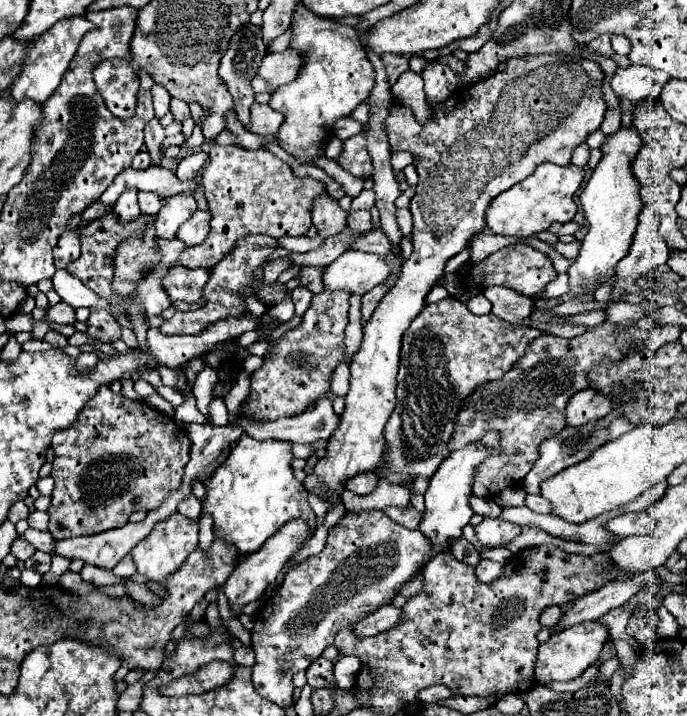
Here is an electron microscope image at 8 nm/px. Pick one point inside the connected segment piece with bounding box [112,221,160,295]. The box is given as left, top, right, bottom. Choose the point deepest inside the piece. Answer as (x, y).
(135, 256)

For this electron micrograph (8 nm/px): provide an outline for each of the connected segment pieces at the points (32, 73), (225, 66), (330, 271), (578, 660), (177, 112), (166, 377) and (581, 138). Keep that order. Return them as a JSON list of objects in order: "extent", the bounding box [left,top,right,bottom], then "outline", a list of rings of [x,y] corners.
[{"extent":[12,17,96,103],"outline":[[[76,17],[76,19],[64,19],[64,23],[58,23],[56,27],[52,27],[52,31],[46,31],[44,35],[40,35],[32,43],[32,49],[26,57],[26,63],[22,65],[22,73],[12,83],[12,97],[16,101],[30,97],[38,103],[44,103],[60,85],[60,79],[66,73],[72,57],[76,55],[76,49],[80,45],[82,37],[92,29],[96,29],[96,27],[86,17]]]},{"extent":[218,25,266,125],"outline":[[[248,25],[248,27],[240,27],[232,35],[224,57],[220,59],[220,71],[218,73],[234,97],[234,111],[236,111],[238,121],[242,125],[248,125],[248,119],[250,119],[250,107],[254,103],[254,91],[250,87],[250,81],[256,77],[256,67],[260,65],[264,55],[266,55],[266,49],[262,43],[262,29],[258,25]]]},{"extent":[324,251,392,293],"outline":[[[346,251],[324,269],[326,289],[346,289],[350,293],[368,293],[372,287],[388,281],[392,267],[378,253]]]},{"extent":[536,621,608,683],"outline":[[[586,621],[586,623],[580,623],[576,627],[554,633],[546,643],[542,643],[538,647],[536,679],[540,683],[544,683],[544,681],[568,681],[568,679],[582,675],[582,671],[588,665],[596,663],[606,641],[608,641],[608,627],[600,621]]]},{"extent":[170,99,190,121],"outline":[[[172,99],[172,103],[170,103],[170,111],[174,113],[174,119],[176,119],[176,121],[184,121],[184,119],[190,117],[188,103],[182,101],[182,99]]]},{"extent":[156,367,178,387],"outline":[[[156,367],[156,371],[160,373],[164,385],[170,385],[170,387],[178,385],[178,375],[174,373],[174,369],[170,369],[170,367]]]},{"extent":[304,55,606,495],"outline":[[[526,55],[526,57],[520,57],[520,59],[510,59],[508,61],[508,69],[504,73],[496,73],[480,83],[474,83],[470,87],[460,87],[452,97],[448,97],[444,103],[440,103],[440,107],[432,107],[434,113],[432,113],[432,119],[426,123],[426,125],[420,125],[416,123],[410,107],[404,107],[404,105],[398,105],[394,103],[392,105],[392,115],[388,115],[388,141],[392,143],[392,151],[412,151],[416,155],[414,159],[414,165],[416,165],[416,171],[420,175],[420,181],[416,185],[416,195],[412,197],[410,201],[410,211],[412,211],[412,217],[414,217],[414,231],[412,231],[412,243],[414,243],[414,253],[408,261],[404,261],[402,265],[402,273],[398,277],[398,281],[394,283],[394,287],[386,293],[386,297],[380,301],[380,305],[376,307],[376,311],[372,313],[370,321],[364,323],[364,339],[362,339],[362,345],[360,345],[360,351],[352,357],[352,363],[350,363],[350,371],[352,371],[352,377],[350,377],[350,391],[346,395],[346,411],[342,413],[342,421],[340,421],[340,427],[336,429],[336,435],[332,435],[332,439],[328,441],[328,453],[324,459],[318,461],[318,465],[314,467],[314,473],[306,477],[304,481],[304,487],[312,489],[316,495],[320,495],[320,489],[322,487],[330,487],[334,491],[334,495],[340,495],[342,489],[344,489],[344,481],[358,475],[358,473],[366,473],[366,471],[374,471],[376,463],[380,461],[382,457],[382,451],[384,451],[384,423],[388,421],[388,415],[392,413],[392,407],[396,403],[396,373],[398,373],[398,363],[400,363],[400,341],[402,341],[402,335],[404,331],[410,327],[410,323],[418,317],[418,313],[424,309],[426,305],[426,295],[430,293],[430,289],[442,281],[444,277],[444,269],[446,269],[446,263],[458,255],[460,251],[464,251],[470,243],[470,239],[478,233],[482,233],[486,229],[486,209],[490,207],[492,199],[498,197],[500,193],[508,191],[512,185],[520,183],[522,179],[526,179],[528,175],[532,175],[534,167],[544,163],[544,161],[550,161],[550,163],[556,163],[556,165],[568,165],[570,159],[572,159],[572,153],[578,145],[582,145],[586,141],[586,137],[590,133],[594,133],[596,129],[600,129],[600,123],[604,121],[604,113],[606,113],[606,101],[604,101],[604,95],[602,95],[602,81],[604,81],[604,71],[600,69],[600,65],[596,61],[590,61],[590,59],[572,59],[568,55]]]}]

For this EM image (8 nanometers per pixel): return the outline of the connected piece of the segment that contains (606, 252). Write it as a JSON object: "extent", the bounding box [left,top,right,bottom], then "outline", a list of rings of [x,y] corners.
{"extent":[568,127,642,303],"outline":[[[622,127],[614,135],[606,137],[606,143],[602,145],[604,155],[580,195],[584,217],[588,221],[588,233],[582,241],[582,247],[574,265],[568,269],[572,301],[584,303],[582,301],[584,295],[592,295],[602,283],[610,281],[616,273],[618,261],[624,259],[630,251],[632,235],[636,231],[638,215],[642,209],[642,199],[638,193],[640,185],[630,171],[630,163],[636,157],[638,149],[640,149],[640,135],[634,127],[630,129]]]}

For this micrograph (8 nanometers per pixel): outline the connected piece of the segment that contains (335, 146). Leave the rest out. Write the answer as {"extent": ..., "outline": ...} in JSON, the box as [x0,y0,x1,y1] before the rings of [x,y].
{"extent":[324,137,342,159],"outline":[[[330,137],[330,139],[326,141],[326,147],[324,147],[324,157],[336,159],[336,157],[340,155],[340,151],[342,151],[342,141],[338,141],[336,137]]]}

